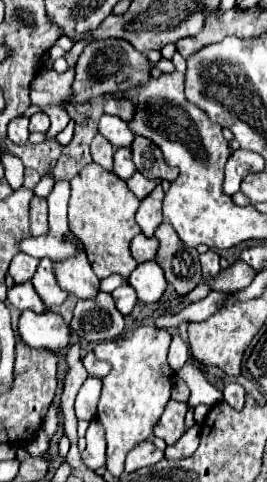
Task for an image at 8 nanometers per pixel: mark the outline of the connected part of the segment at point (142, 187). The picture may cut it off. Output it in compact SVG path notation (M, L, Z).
M136 172L134 176L130 176L130 178L126 180L128 190L132 190L132 194L136 194L136 198L138 198L138 200L144 200L144 198L146 198L146 194L148 194L148 192L152 192L158 184L160 184L160 182L152 182L152 180L144 178L140 172Z

